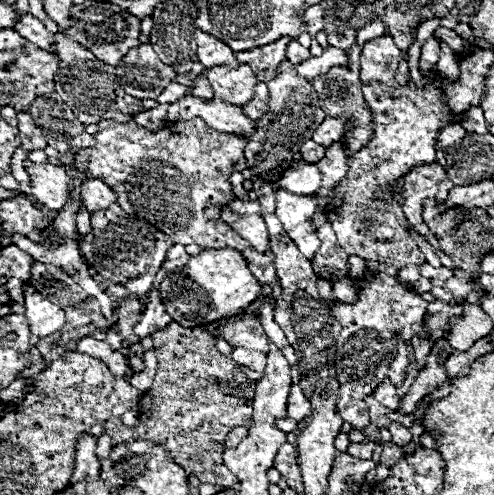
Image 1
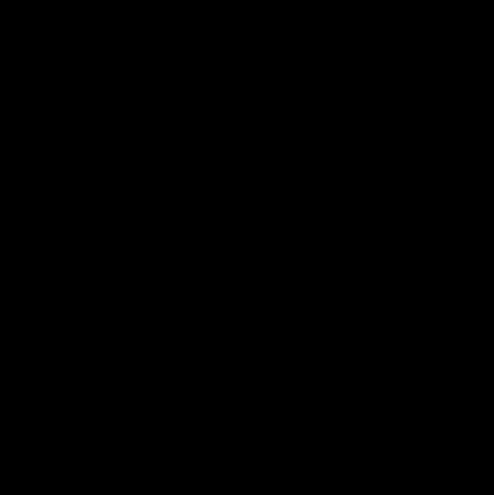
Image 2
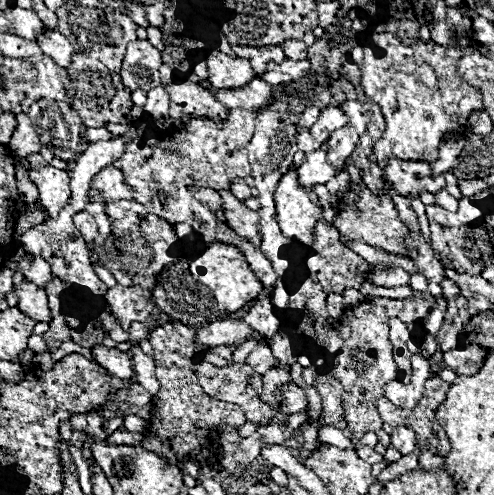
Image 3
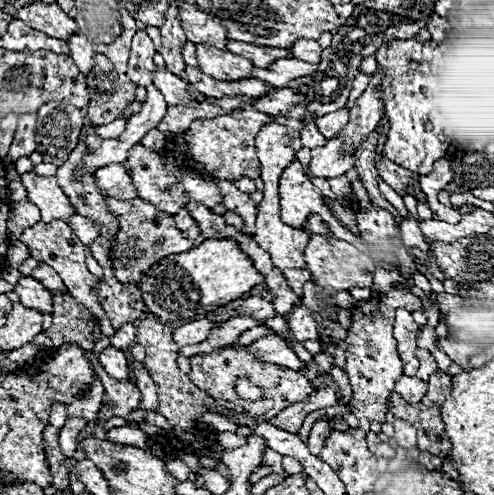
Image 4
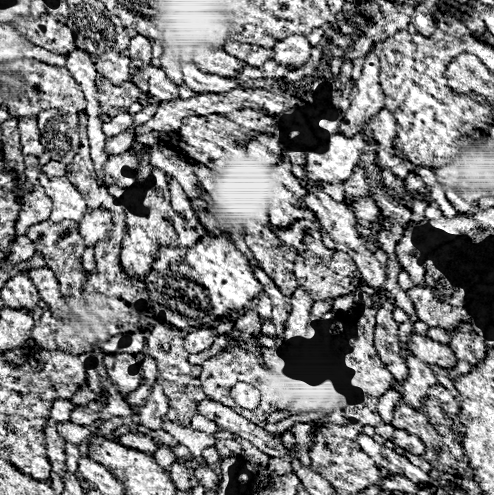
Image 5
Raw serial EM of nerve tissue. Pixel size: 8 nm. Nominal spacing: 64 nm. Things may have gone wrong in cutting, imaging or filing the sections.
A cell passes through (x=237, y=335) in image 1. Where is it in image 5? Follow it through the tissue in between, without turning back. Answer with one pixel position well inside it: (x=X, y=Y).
(x=196, y=343)

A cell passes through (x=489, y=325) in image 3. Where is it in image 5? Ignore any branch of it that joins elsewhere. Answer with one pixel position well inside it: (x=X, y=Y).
(x=436, y=314)

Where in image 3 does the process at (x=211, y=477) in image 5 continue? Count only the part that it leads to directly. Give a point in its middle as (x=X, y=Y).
(x=215, y=491)

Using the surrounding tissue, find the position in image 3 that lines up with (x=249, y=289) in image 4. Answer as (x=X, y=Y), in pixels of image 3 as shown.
(x=256, y=297)

